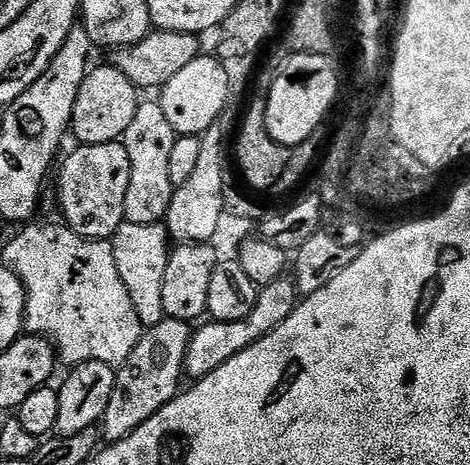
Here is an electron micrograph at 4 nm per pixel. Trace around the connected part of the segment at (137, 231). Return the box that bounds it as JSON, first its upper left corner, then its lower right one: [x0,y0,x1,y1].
[111,221,171,327]

